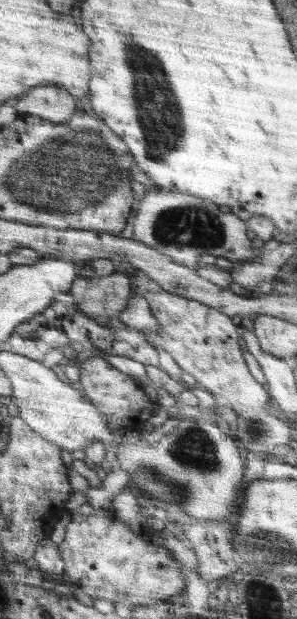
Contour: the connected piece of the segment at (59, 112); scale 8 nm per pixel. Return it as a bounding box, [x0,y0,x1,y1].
[17,85,79,124]

